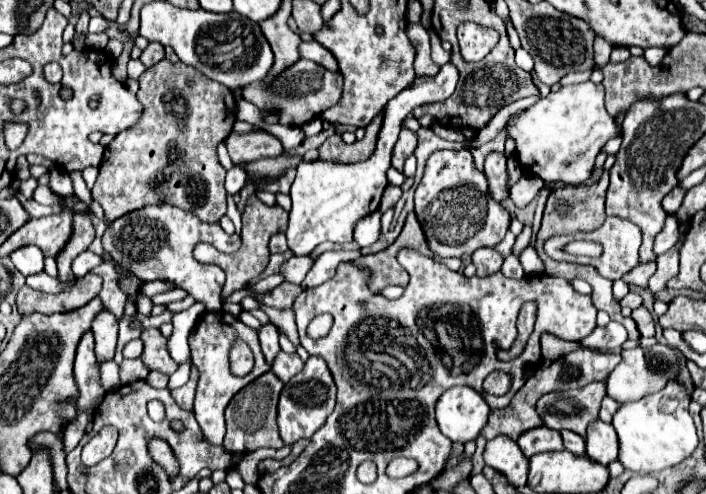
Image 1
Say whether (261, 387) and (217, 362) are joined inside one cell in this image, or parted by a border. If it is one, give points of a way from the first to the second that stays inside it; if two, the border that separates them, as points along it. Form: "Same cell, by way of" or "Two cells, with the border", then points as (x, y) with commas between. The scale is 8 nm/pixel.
Two cells, with the border (223, 445), (226, 433), (225, 409), (228, 407), (230, 400), (244, 386), (253, 382), (262, 374), (271, 371)

